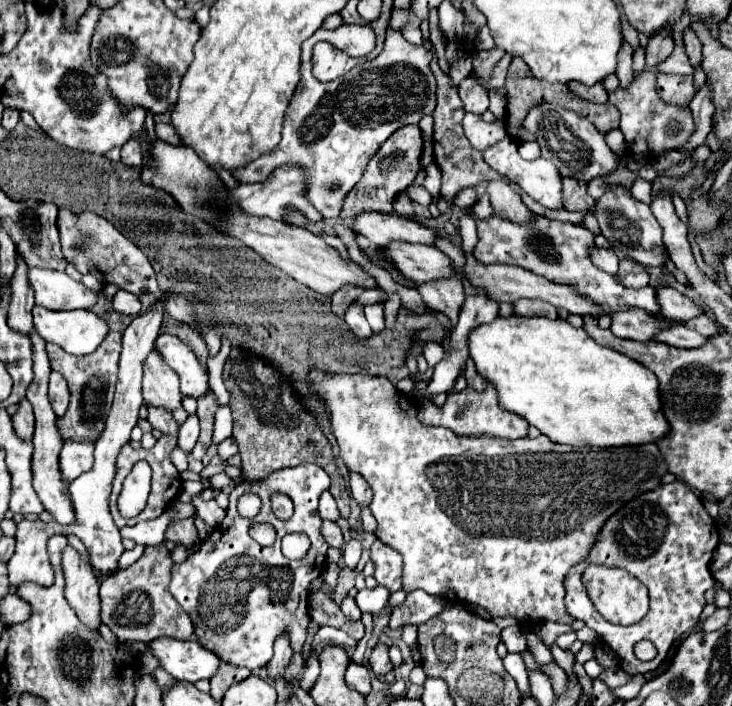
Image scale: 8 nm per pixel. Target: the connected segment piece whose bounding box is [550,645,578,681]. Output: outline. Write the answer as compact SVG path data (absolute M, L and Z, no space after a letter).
M552 645L550 651L552 651L552 655L554 655L554 661L568 673L568 679L578 681L578 677L576 677L576 673L574 673L574 653L562 651L558 645Z

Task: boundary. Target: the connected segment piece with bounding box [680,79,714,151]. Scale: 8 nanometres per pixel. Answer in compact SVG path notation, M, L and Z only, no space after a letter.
M706 79L706 83L702 85L702 89L694 95L694 99L690 101L690 109L694 113L696 119L696 131L694 137L690 141L690 145L686 145L680 151L690 151L698 145L706 143L706 135L712 131L712 117L714 117L714 103L712 103L712 89L710 89L710 81Z

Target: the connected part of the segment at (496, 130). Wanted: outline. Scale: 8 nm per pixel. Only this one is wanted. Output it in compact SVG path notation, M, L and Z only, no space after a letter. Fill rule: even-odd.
M466 113L462 125L464 125L466 137L472 141L472 147L478 151L484 151L486 147L490 147L490 143L500 141L502 137L508 137L506 127L502 123L486 123L476 113Z

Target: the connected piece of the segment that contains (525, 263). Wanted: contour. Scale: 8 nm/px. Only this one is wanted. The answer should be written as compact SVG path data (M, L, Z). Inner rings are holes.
M536 215L534 225L516 225L508 223L500 217L488 217L486 221L478 223L478 243L472 251L476 261L482 261L482 265L516 265L522 269L528 269L536 275L542 275L554 283L568 283L578 287L584 295L594 299L598 305L604 305L606 309L624 309L624 307L642 307L648 313L654 311L654 315L660 315L658 303L654 301L654 289L646 287L640 291L626 289L620 285L612 275L596 269L588 257L588 249L594 245L594 235L574 223L564 223L556 219L546 219L542 215Z

